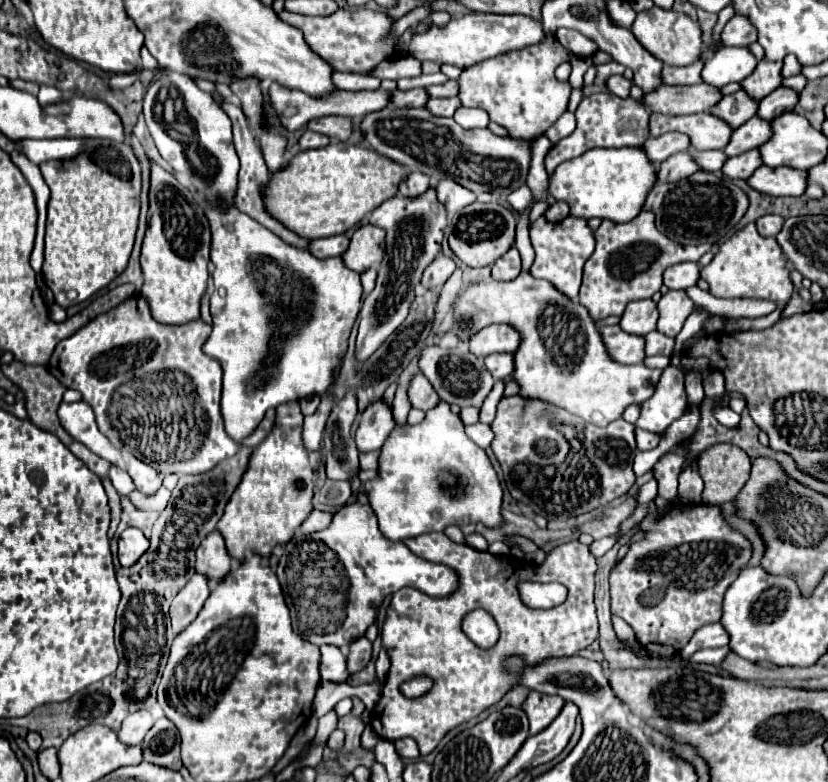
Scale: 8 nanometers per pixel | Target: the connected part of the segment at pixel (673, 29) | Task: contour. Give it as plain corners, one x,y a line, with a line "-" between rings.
654,6
652,10
640,12
636,16
632,32
634,32
636,40
650,54
660,58
668,66
688,66
688,64
694,64
694,62
700,60
700,54
702,54
702,28
688,14
674,12
674,10
662,10
658,6

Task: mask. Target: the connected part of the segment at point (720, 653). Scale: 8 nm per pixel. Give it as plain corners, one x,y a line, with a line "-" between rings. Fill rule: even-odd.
728,646
722,648
706,648
706,650
698,650
690,662
702,662
702,664
712,664
712,666
720,666
720,662
726,658
726,654
730,652

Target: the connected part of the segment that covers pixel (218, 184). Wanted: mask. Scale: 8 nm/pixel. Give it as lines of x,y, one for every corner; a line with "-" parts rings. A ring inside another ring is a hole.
168,72
160,80
152,82
146,90
144,96
144,118
148,124
148,130
156,142
156,148
160,156
176,170
186,174
194,188
208,198
208,202
218,202
224,198
224,202
232,202
232,194
236,192
236,178
238,178
238,158
232,146
232,124
226,112
220,108
220,104
214,100
212,94
202,92
192,78
178,74
178,72

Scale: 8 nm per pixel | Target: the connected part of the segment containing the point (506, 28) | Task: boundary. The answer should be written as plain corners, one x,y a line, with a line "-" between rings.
470,12
460,18
452,18
442,28
430,22
430,28
426,32
412,34
412,56
420,62
432,60
438,64
454,64
460,68
468,68
486,58
494,58
510,50
522,50
530,44
538,44
540,38
544,38
542,22
532,22
532,18

